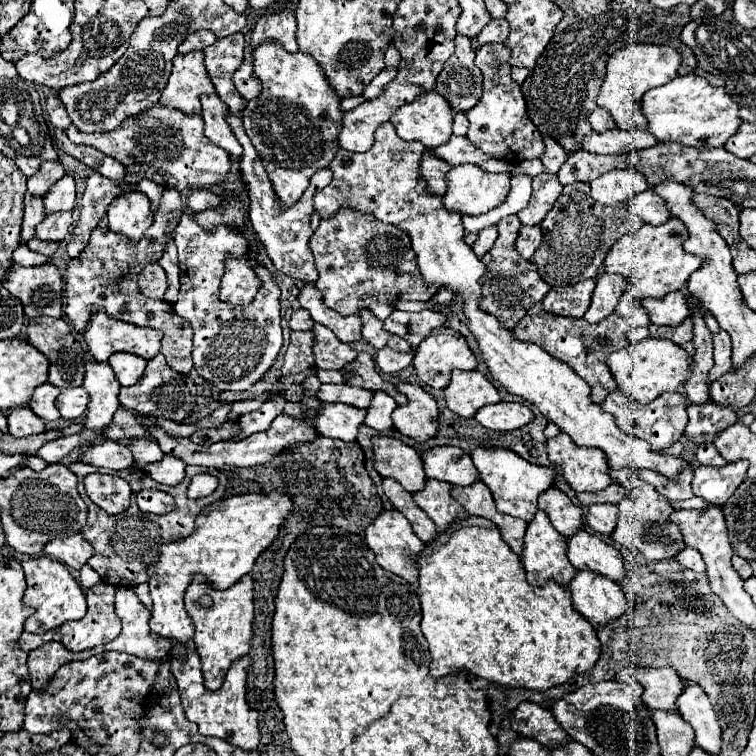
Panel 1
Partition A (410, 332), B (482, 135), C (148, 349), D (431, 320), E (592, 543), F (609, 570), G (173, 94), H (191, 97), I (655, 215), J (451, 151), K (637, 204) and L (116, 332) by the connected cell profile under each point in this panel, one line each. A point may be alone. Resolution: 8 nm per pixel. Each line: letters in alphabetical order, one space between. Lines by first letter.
A D
B
C L
E F
G H
I K
J

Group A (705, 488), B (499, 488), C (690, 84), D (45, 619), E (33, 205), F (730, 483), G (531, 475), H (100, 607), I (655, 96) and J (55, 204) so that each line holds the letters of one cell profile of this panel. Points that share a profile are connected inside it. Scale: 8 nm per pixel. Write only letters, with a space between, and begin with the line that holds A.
A F
B G
C I
D
E
H
J

